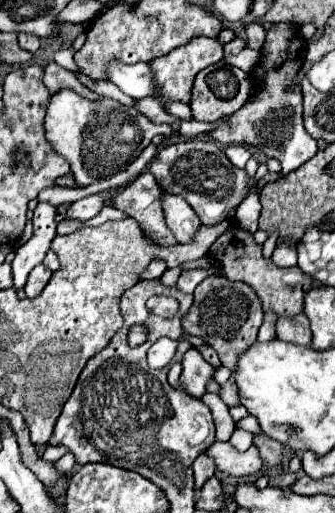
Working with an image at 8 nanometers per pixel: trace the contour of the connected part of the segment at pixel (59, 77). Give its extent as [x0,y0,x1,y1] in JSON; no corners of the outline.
[43,62,97,100]

